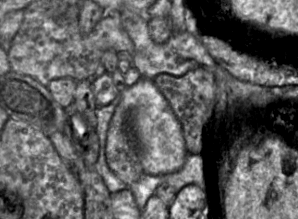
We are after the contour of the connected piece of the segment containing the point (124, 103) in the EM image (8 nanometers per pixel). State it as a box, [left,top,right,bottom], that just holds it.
[118,77,187,175]

